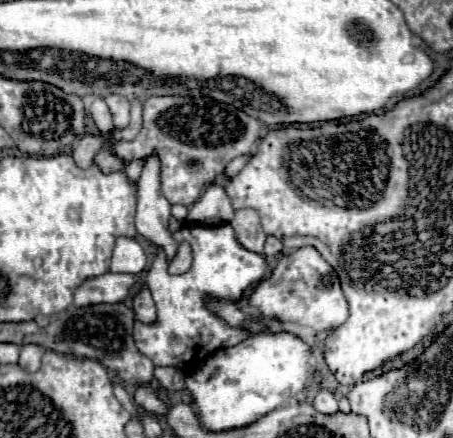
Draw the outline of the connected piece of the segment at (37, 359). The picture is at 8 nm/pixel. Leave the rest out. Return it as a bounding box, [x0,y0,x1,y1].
[19,345,43,371]

